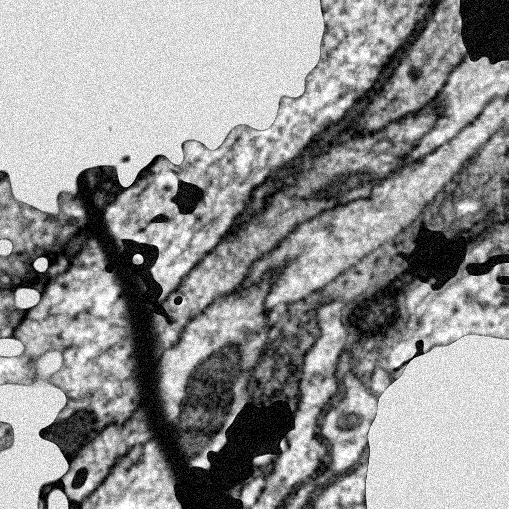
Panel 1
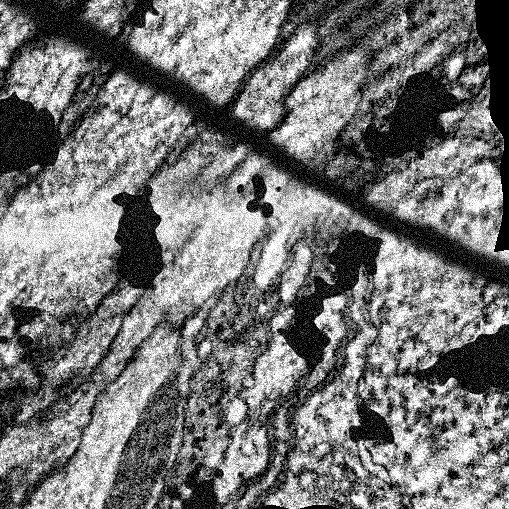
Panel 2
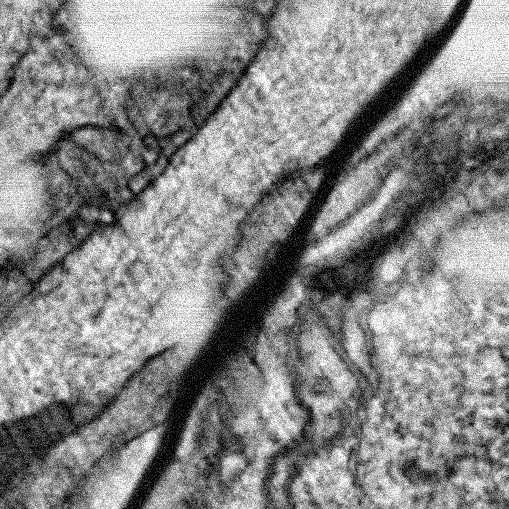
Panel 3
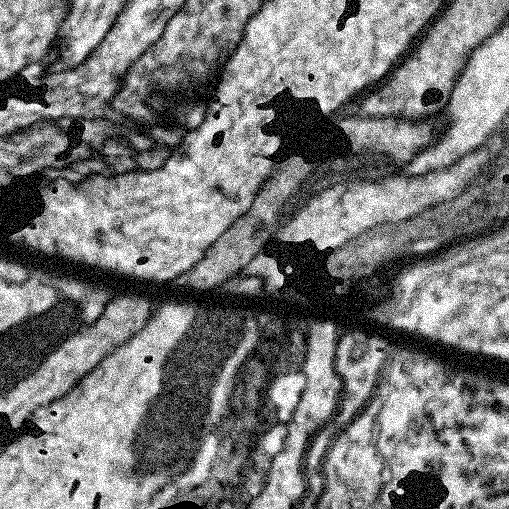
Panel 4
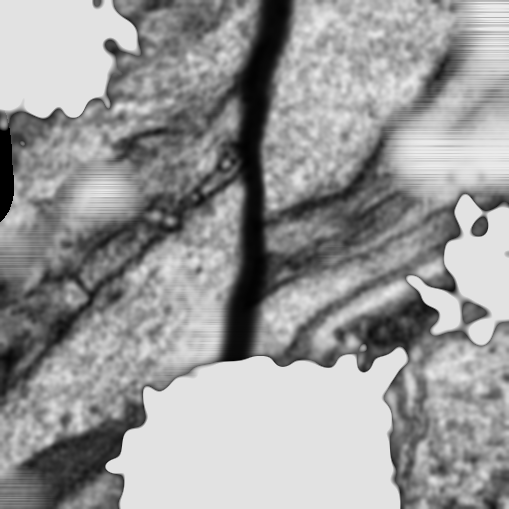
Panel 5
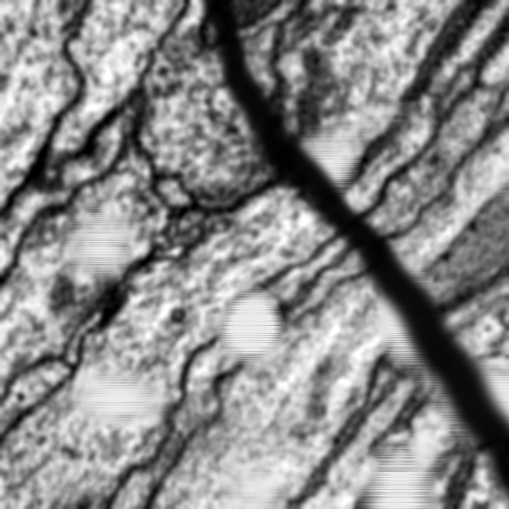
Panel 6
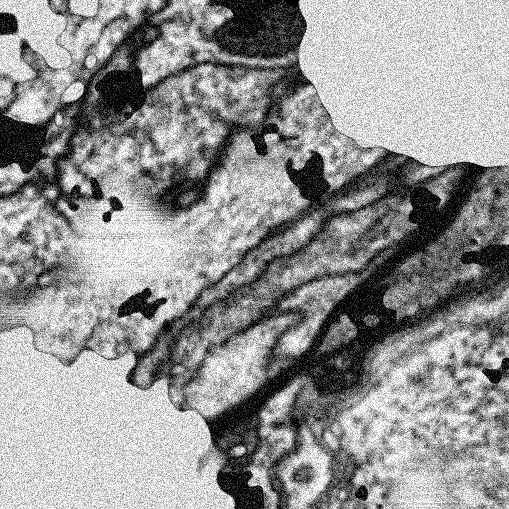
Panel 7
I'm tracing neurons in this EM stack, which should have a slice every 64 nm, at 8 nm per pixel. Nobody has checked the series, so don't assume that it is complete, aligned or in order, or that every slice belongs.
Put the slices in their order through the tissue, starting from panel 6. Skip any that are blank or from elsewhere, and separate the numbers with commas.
6, 7, 1, 4, 3, 5, 2

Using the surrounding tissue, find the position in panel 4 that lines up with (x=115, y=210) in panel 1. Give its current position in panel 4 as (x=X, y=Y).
(x=138, y=182)

